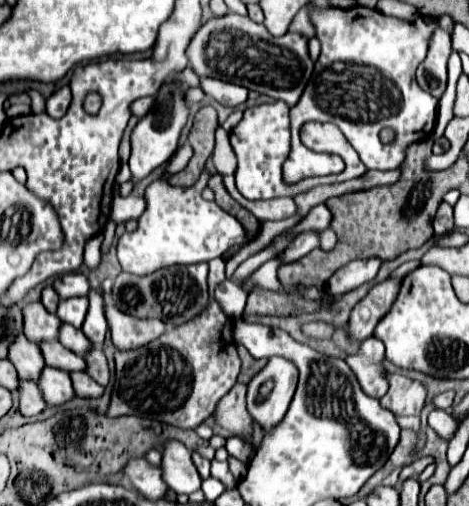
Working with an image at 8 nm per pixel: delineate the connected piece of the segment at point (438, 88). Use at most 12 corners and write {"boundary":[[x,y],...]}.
{"boundary":[[438,28],[428,56],[416,70],[422,90],[440,98],[446,90],[450,34]]}

